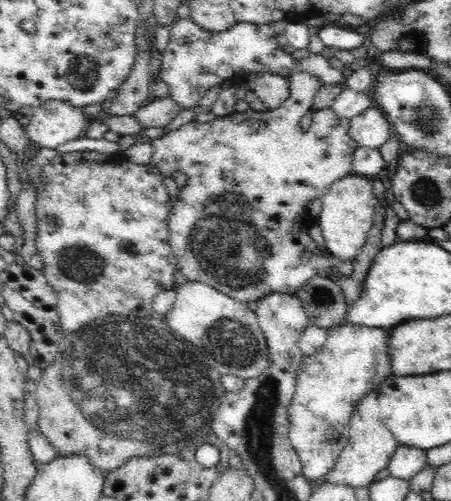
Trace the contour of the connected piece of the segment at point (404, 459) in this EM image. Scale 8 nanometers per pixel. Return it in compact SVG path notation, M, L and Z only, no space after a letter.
M399 445L387 463L390 475L401 480L409 480L411 477L418 475L426 466L426 450L408 448L404 445Z

